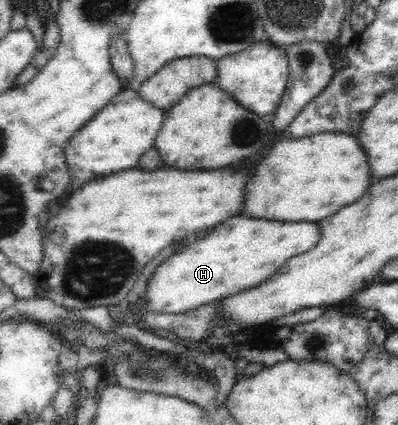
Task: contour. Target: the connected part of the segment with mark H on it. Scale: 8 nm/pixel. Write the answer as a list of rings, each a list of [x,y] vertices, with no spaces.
[[[239,214],[221,221],[217,225],[208,228],[207,235],[203,239],[191,239],[187,248],[177,251],[169,258],[161,262],[146,281],[146,289],[143,292],[143,305],[139,307],[139,313],[143,320],[145,313],[187,313],[191,309],[199,309],[208,303],[221,300],[227,296],[239,293],[243,289],[249,289],[263,283],[267,277],[277,273],[279,267],[293,256],[299,256],[314,249],[319,242],[318,221],[275,221],[252,219]]]

